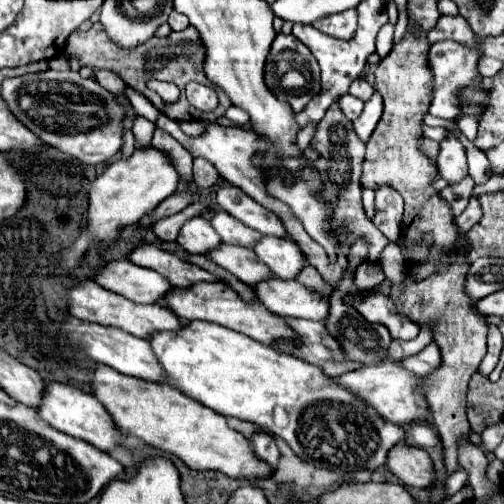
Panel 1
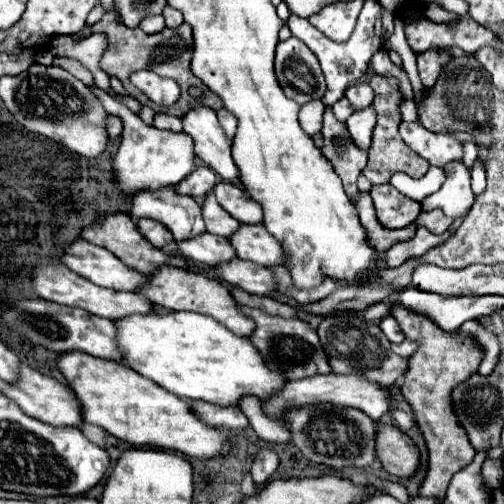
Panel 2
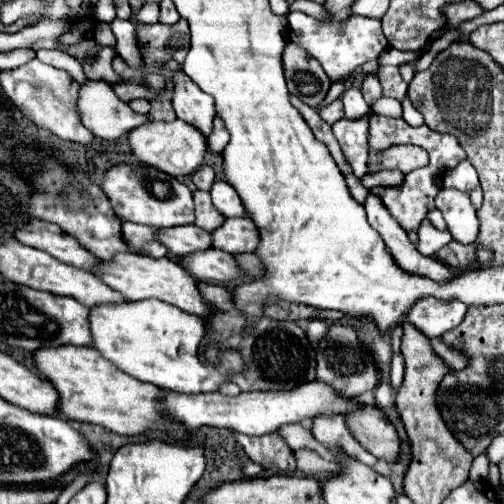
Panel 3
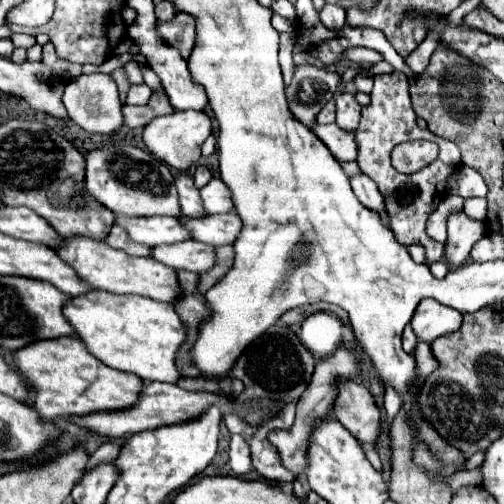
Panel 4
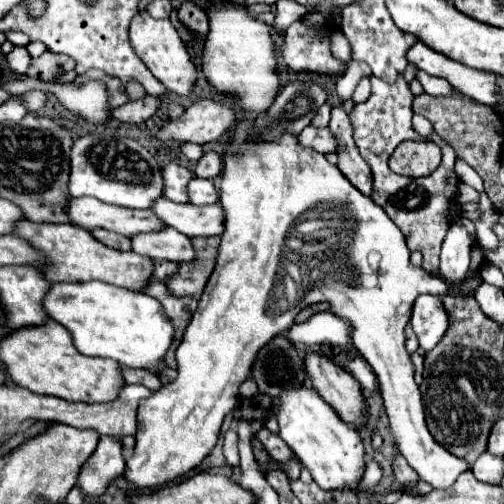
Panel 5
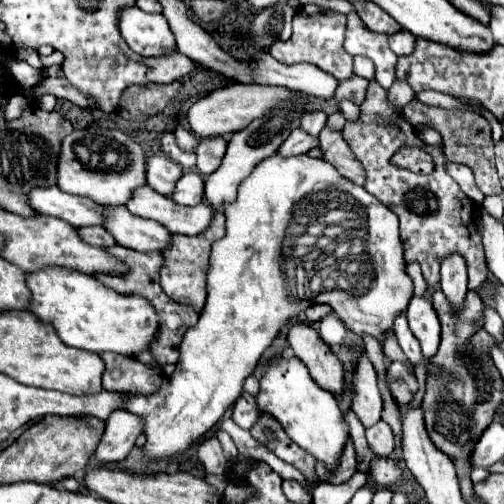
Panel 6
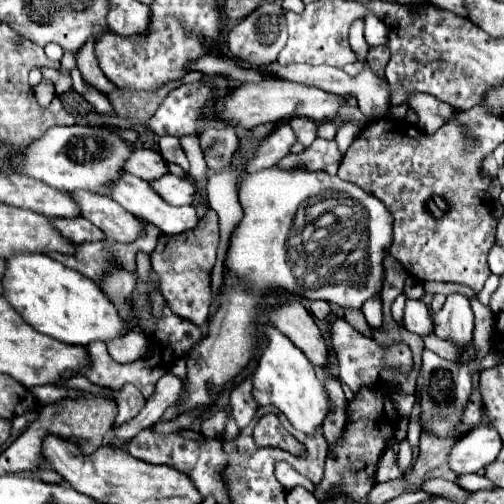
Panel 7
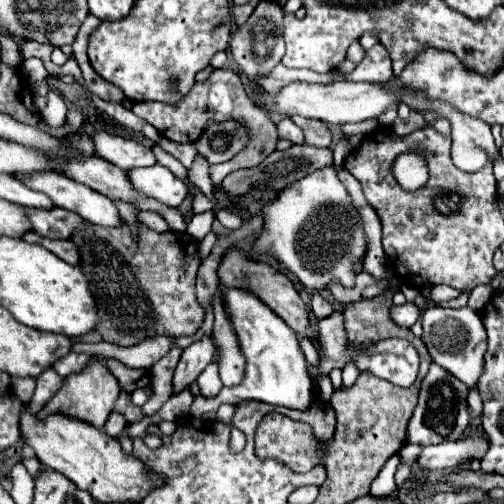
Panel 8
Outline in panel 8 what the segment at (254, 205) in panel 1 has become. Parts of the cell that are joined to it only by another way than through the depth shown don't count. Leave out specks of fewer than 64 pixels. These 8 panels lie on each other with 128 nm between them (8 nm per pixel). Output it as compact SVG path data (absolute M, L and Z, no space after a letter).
M156 164L150 168L134 168L126 172L136 190L152 196L168 206L180 206L188 196L188 188L168 168Z

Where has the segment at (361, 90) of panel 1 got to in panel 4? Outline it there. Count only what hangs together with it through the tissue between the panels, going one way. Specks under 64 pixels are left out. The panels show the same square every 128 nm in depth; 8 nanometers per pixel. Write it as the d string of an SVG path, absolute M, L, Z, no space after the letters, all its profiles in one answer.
M344 92L336 98L336 124L340 128L346 128L346 130L356 130L358 128L358 122L360 122L360 112L362 112L362 106L356 102L354 94L350 92Z

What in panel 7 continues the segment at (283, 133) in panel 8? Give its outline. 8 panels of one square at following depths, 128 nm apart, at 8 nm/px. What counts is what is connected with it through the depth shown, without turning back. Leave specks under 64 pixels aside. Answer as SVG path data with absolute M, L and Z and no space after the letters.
M292 118L290 122L292 130L298 136L298 142L302 142L304 146L310 146L316 138L316 130L318 130L318 122L308 120L308 118Z

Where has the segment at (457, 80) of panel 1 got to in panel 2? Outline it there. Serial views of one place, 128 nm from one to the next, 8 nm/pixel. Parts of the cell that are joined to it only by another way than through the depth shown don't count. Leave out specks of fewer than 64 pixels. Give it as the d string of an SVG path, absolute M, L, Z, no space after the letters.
M430 49L418 56L418 72L420 72L420 80L422 80L426 94L432 90L432 84L436 84L438 76L440 76L440 68L444 68L444 64L448 64L448 60L452 60L452 58L452 54L448 50L440 52L436 49Z

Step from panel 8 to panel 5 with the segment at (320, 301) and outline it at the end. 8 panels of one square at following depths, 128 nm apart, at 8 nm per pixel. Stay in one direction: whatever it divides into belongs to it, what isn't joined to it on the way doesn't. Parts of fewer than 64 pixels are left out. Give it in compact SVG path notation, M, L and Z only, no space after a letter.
M320 302L320 304L312 304L312 306L308 306L308 308L304 308L298 316L296 316L296 324L300 324L300 322L306 322L310 316L314 316L314 314L318 314L318 312L322 312L322 310L330 310L330 304L326 304L326 302Z

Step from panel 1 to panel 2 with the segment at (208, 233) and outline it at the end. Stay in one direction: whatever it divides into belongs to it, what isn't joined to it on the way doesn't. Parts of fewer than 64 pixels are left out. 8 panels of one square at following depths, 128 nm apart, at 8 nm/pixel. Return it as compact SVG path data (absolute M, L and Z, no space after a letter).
M162 188L158 192L138 192L132 196L132 216L134 218L154 218L168 226L174 240L190 240L206 232L202 210L190 196L180 196L176 190Z

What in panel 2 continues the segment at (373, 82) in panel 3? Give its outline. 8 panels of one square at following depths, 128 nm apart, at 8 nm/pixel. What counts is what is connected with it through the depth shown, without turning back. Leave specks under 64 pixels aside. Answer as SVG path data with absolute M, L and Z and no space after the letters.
M376 74L372 80L370 80L370 86L374 88L376 96L374 96L374 108L376 108L376 114L378 114L378 122L376 122L376 128L374 128L374 134L372 134L372 146L368 150L368 164L364 168L364 176L372 182L372 184L386 184L390 180L392 174L396 172L406 172L410 174L412 178L422 178L430 164L420 158L416 152L412 152L404 140L400 138L398 134L398 126L402 122L402 116L400 116L400 104L404 102L404 94L400 90L400 82L394 78L394 76L380 76Z

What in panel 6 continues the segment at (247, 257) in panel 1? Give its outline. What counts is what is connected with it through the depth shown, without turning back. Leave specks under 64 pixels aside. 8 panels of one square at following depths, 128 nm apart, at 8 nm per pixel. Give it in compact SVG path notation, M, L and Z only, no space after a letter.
M58 186L34 188L30 192L30 204L38 214L66 220L76 228L104 224L104 208L100 204L84 196L66 194Z

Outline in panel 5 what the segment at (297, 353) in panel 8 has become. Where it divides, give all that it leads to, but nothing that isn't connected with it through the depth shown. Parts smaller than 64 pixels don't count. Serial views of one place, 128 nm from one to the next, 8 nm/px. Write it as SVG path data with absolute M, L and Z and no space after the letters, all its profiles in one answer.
M298 388L284 392L280 396L280 412L278 412L278 424L280 424L280 438L294 450L294 454L300 458L304 468L312 474L312 480L322 488L322 490L352 490L362 494L362 478L364 478L364 468L366 468L366 452L362 446L362 440L354 428L344 424L338 414L322 400L322 396L314 390L308 388Z

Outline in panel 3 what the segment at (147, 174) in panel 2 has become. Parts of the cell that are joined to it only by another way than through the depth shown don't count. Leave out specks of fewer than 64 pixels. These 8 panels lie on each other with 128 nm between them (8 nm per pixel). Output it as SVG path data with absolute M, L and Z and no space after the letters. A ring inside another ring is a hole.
M38 50L36 52L36 58L44 64L50 64L50 66L56 66L56 68L62 68L62 70L68 70L80 84L86 84L88 82L88 76L84 74L82 70L82 64L72 58L70 54L62 52L62 50ZM178 118L174 122L150 122L150 124L142 124L142 126L134 128L128 134L128 144L130 144L132 156L140 164L152 166L174 178L190 176L202 164L202 158L206 152L204 136L200 136L200 132L196 132L194 126L190 126Z

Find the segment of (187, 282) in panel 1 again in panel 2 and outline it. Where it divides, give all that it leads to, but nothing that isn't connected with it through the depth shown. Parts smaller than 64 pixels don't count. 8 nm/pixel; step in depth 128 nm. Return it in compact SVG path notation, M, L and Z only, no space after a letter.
M114 214L114 216L108 216L102 224L94 224L90 228L86 228L82 232L82 238L96 244L96 246L102 246L102 248L108 248L116 258L120 258L124 264L128 264L130 268L138 270L138 272L144 272L144 274L150 274L154 272L158 266L164 266L166 262L172 264L172 266L178 266L178 268L184 268L188 270L188 262L182 258L182 256L166 256L162 250L158 248L152 248L152 244L148 244L148 240L144 240L144 236L140 236L136 224L126 216L126 214Z

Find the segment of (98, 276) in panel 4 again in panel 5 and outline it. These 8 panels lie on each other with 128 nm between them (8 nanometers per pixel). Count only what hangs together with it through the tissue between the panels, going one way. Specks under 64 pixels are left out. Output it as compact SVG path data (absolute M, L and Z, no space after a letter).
M30 220L18 222L14 232L16 236L28 240L34 248L42 250L50 260L42 270L46 280L54 282L90 282L100 280L106 284L114 284L128 290L146 288L148 280L154 272L154 262L148 256L140 256L136 252L120 252L100 244L88 230L74 224L36 224Z

